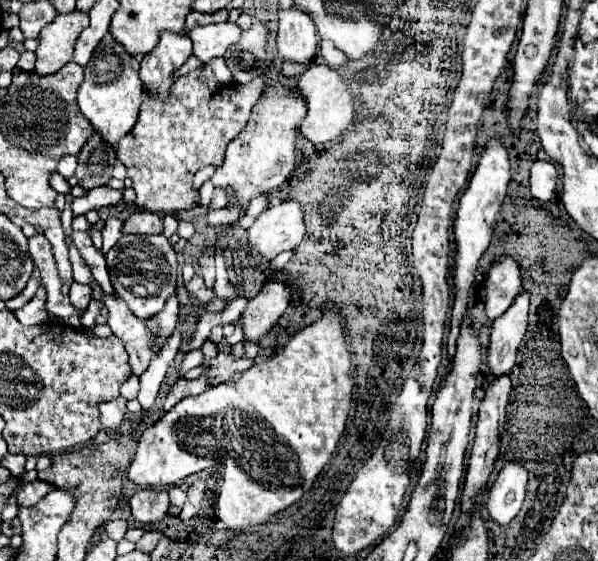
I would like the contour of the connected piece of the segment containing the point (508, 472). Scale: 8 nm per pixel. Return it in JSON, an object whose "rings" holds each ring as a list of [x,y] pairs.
{"rings":[[[508,461],[498,473],[486,501],[486,509],[500,525],[510,523],[524,501],[528,483],[528,469],[520,461]]]}

